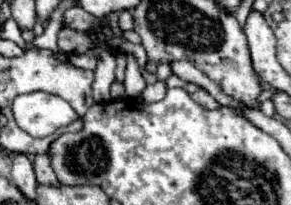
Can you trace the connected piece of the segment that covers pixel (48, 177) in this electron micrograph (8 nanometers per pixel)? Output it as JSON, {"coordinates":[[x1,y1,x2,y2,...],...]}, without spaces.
{"coordinates":[[36,155,34,159,34,171,38,177,38,183,50,183,50,185,58,185,56,173,50,165,50,157,48,155]]}

